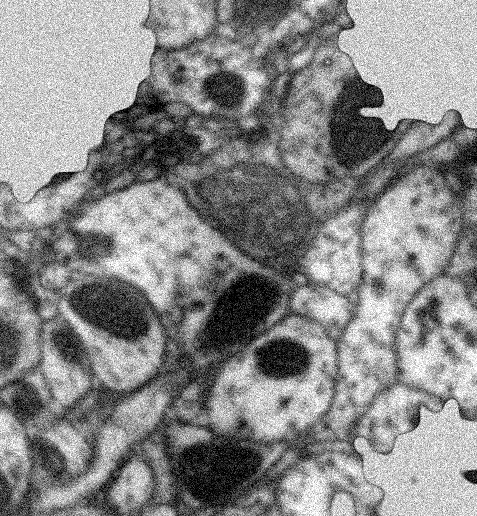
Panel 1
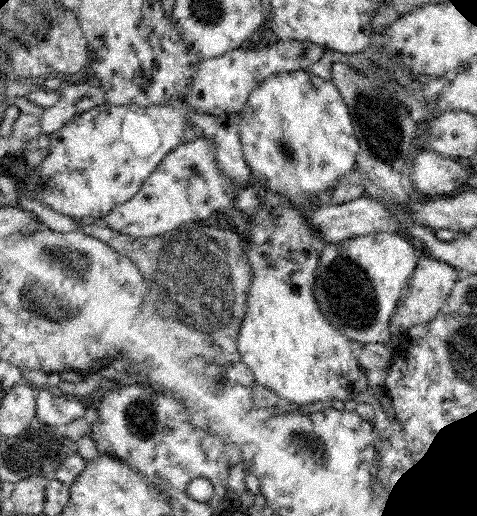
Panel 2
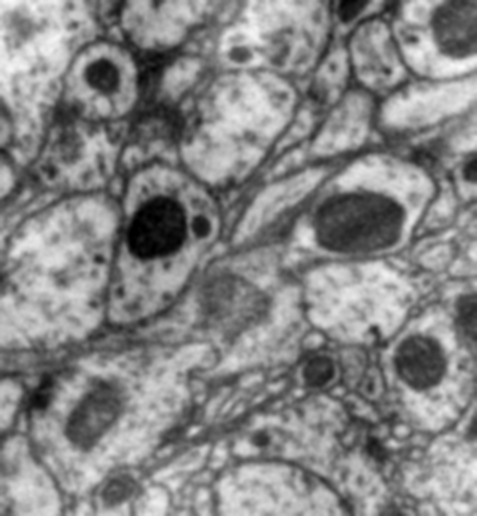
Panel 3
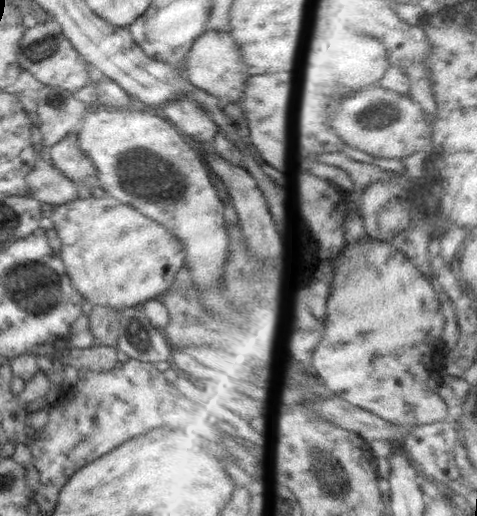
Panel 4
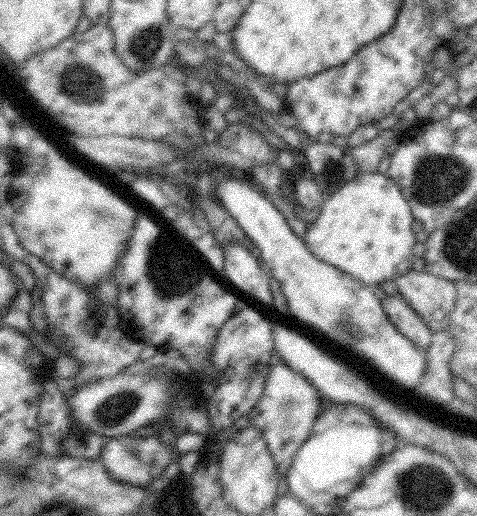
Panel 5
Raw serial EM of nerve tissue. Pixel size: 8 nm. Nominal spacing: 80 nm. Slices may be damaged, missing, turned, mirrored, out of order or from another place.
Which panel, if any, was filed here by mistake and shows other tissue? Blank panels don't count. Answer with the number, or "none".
none

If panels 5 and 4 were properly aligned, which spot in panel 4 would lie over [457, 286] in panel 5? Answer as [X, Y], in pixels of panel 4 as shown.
[10, 190]

